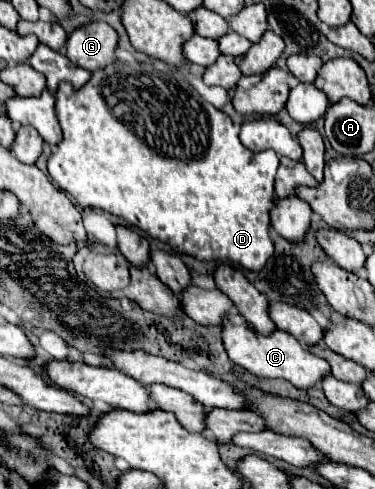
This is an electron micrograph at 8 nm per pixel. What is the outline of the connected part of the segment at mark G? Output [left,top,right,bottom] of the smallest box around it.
[66,22,118,72]

